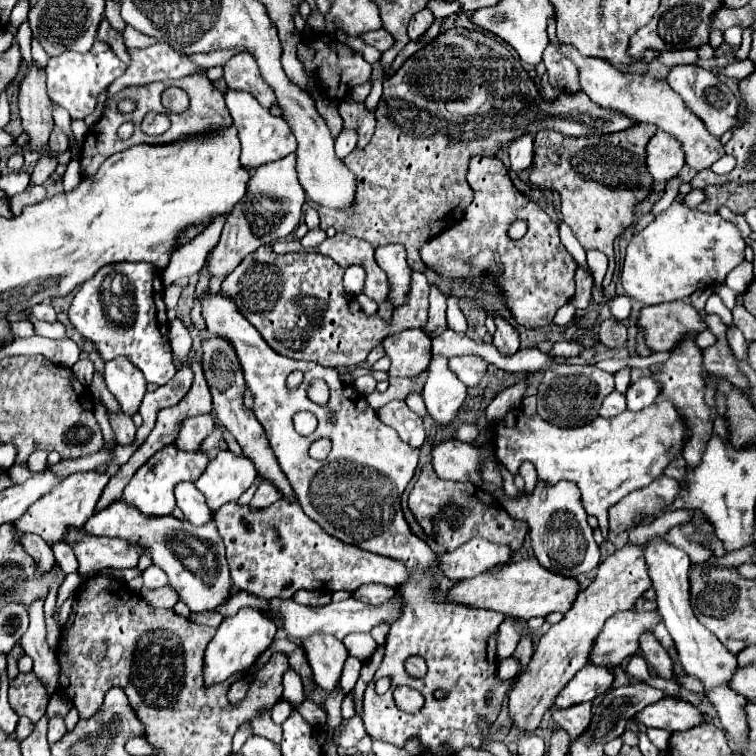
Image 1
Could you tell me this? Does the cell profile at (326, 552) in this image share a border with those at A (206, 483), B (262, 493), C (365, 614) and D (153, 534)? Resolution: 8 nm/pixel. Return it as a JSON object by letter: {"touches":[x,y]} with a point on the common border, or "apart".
{"A":{"touches":[225,503]},"B":{"touches":[266,505]},"C":{"touches":[279,597]},"D":{"touches":[224,552]}}

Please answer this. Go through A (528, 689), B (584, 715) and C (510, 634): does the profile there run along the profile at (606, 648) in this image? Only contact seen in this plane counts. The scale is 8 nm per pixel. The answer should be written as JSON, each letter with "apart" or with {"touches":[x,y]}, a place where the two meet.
{"A":{"touches":[603,626]},"B":"apart","C":"apart"}

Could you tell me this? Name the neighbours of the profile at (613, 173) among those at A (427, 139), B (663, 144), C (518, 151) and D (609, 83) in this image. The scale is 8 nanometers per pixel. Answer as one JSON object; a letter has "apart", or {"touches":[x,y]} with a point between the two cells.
{"A":{"touches":[583,135]},"B":{"touches":[646,157]},"C":{"touches":[533,152]},"D":{"touches":[648,123]}}

